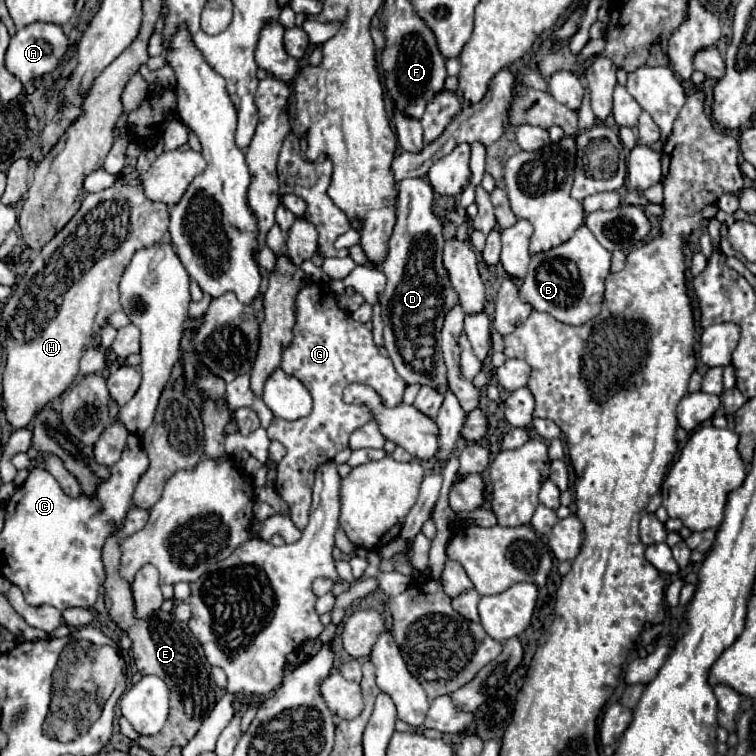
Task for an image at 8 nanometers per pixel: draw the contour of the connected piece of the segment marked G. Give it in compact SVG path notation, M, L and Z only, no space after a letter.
M307 281L295 299L295 325L293 339L283 347L281 369L295 375L311 393L313 409L307 417L287 421L275 417L267 429L271 439L277 439L287 447L287 455L277 465L275 491L289 505L291 519L297 529L305 529L308 523L309 507L312 503L315 469L335 457L349 445L349 435L373 421L373 413L367 405L343 403L343 389L351 383L361 383L377 391L385 407L395 407L403 401L407 387L401 375L393 369L389 357L383 357L373 343L373 335L365 325L353 321L351 313L337 305L337 299L327 283Z

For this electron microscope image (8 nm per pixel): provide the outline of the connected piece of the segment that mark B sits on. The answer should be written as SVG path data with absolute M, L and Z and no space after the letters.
M581 225L569 241L565 241L549 251L531 255L529 273L523 279L521 291L525 293L525 301L529 301L535 311L549 313L551 317L555 317L557 321L567 323L567 325L583 325L589 319L597 317L601 311L601 303L605 299L603 297L603 289L605 289L603 283L605 283L605 277L609 275L609 271L611 271L611 253L595 239L595 235L585 225Z

